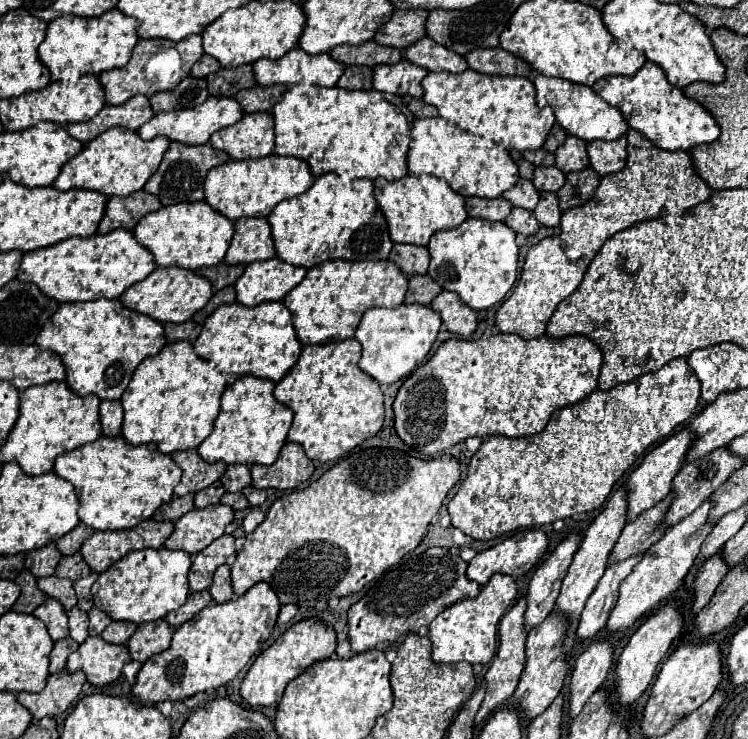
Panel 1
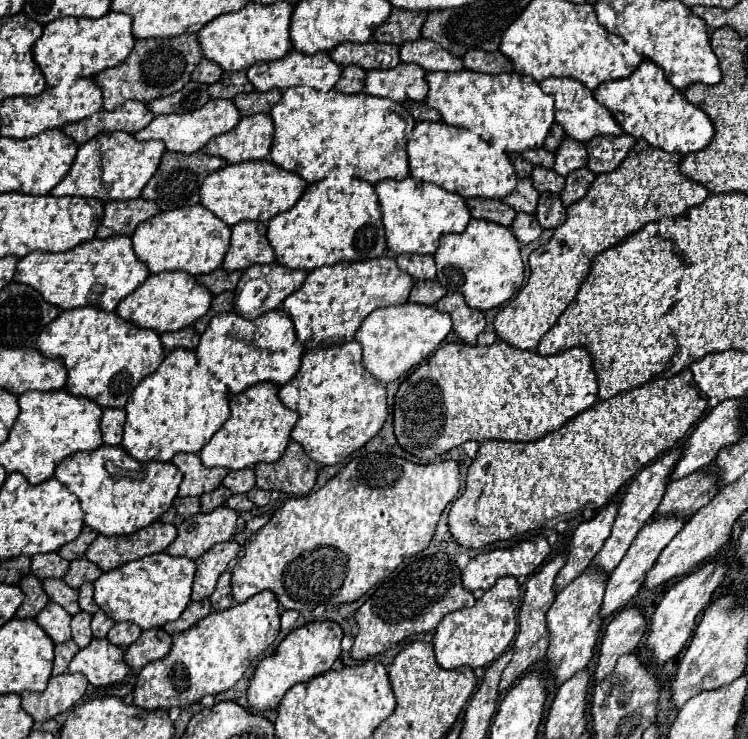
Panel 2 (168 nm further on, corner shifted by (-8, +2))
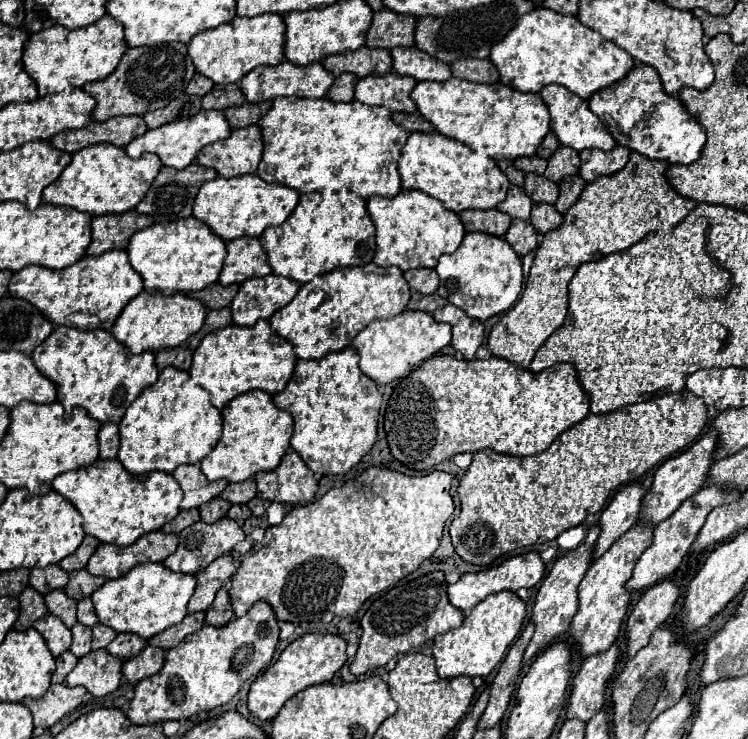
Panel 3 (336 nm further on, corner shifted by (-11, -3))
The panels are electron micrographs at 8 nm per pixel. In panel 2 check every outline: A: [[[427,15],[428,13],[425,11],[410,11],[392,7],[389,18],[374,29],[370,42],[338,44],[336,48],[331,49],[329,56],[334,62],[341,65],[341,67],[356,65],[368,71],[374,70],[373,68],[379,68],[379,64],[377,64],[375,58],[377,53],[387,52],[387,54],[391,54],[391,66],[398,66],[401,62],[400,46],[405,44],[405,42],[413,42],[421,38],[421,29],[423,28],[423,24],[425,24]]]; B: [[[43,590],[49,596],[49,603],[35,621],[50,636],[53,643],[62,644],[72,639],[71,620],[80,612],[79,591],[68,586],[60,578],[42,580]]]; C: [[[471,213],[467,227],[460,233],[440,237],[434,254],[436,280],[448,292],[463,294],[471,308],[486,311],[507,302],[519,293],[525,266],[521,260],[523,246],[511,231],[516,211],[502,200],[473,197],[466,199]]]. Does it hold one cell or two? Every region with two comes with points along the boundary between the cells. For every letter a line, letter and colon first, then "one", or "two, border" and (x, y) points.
A: two, border (372, 38), (377, 42), (395, 43), (399, 47)
B: two, border (49, 601), (55, 601), (71, 617)
C: two, border (472, 218), (495, 221), (509, 227)

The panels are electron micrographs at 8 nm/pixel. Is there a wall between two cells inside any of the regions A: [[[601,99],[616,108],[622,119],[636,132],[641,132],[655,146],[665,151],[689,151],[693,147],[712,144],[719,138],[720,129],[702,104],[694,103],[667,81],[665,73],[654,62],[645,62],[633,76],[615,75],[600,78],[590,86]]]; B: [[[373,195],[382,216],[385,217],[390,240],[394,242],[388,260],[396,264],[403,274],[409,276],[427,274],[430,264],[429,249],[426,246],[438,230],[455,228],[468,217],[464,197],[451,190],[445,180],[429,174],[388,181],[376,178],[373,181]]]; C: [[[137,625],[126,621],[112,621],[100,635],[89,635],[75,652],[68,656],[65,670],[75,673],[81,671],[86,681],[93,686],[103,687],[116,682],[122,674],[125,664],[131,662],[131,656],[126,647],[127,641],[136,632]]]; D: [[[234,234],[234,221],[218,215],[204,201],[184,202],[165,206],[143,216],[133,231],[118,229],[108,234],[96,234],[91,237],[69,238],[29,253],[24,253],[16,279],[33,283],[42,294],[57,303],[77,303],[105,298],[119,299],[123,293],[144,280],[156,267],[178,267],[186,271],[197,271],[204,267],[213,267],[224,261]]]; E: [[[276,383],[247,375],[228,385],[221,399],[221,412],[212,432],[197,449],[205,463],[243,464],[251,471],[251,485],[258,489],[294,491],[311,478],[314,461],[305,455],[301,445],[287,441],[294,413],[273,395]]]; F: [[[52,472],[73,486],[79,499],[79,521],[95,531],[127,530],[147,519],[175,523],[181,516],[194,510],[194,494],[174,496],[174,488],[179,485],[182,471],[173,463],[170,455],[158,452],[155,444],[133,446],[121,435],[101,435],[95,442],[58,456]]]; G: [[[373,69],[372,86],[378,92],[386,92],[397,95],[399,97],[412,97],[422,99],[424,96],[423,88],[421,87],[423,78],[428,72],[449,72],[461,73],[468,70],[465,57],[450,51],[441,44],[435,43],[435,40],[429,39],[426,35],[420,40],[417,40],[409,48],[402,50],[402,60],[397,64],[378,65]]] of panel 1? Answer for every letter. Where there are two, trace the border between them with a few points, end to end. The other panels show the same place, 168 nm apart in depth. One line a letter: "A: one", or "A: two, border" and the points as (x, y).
A: one
B: two, border (394, 243), (414, 243), (425, 247)
C: two, border (100, 634), (110, 643), (125, 645)
D: two, border (132, 231), (133, 237), (152, 256), (155, 265)
E: two, border (286, 440), (273, 463), (249, 466)
F: two, border (174, 497), (163, 503), (152, 514), (152, 518)
G: two, border (402, 58), (404, 57), (428, 71)

